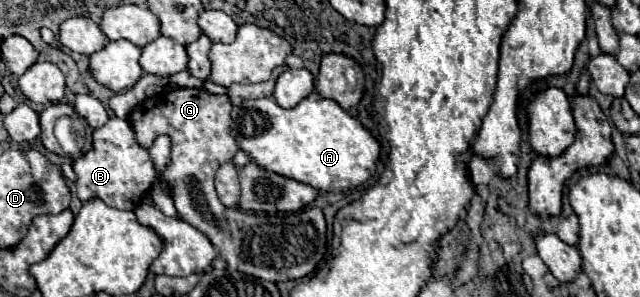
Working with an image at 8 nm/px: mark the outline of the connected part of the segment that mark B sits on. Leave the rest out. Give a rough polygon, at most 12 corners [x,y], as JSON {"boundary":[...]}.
{"boundary":[[131,123],[93,131],[77,197],[135,209],[155,179]]}

